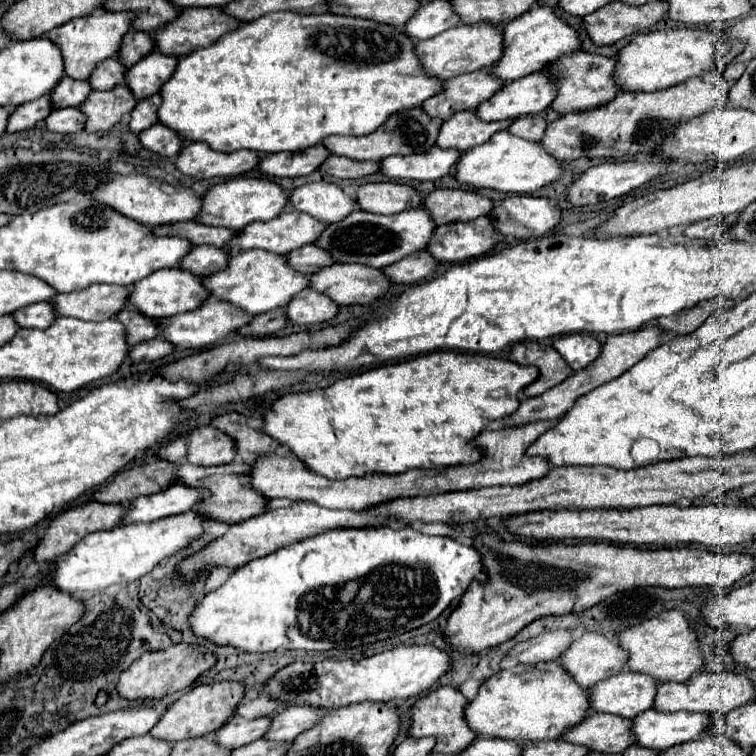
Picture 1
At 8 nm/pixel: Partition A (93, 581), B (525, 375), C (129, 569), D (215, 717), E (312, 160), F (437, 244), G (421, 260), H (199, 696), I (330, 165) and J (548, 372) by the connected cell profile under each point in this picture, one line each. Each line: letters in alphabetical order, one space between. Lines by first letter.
A C
B
D H
E
F
G
I
J

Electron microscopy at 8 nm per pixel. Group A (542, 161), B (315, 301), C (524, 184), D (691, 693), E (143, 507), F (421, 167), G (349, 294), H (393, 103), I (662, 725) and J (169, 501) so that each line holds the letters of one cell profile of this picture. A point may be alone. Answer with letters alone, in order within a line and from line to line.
A C
B
D
E J
F
G
H
I

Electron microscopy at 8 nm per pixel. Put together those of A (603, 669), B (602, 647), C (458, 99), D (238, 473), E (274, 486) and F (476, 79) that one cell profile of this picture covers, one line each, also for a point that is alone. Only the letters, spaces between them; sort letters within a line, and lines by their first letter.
A B
C F
D
E

